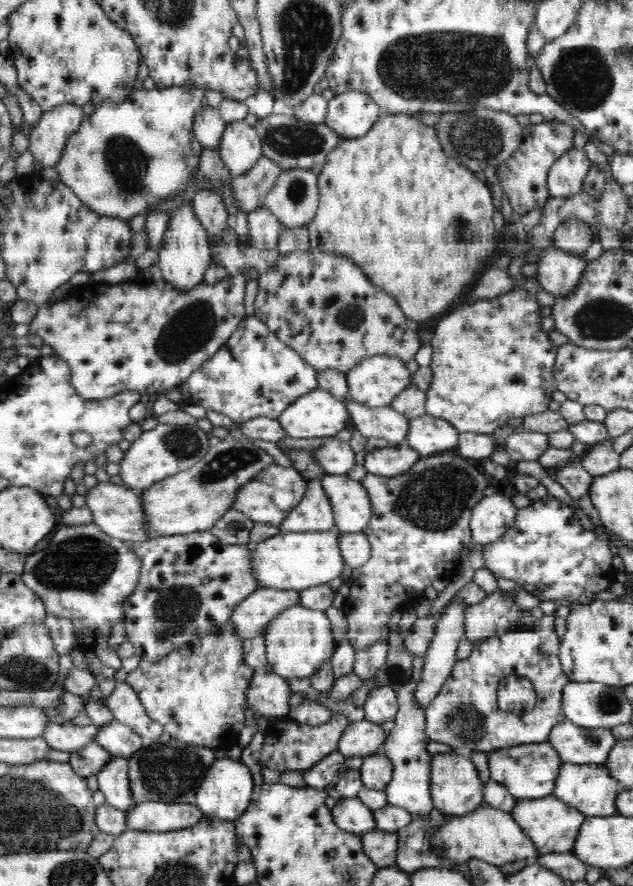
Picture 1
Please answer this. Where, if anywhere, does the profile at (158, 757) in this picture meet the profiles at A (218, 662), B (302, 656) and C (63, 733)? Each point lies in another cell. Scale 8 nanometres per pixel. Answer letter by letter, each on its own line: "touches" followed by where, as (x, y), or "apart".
A: touches (193, 744)
B: apart
C: apart

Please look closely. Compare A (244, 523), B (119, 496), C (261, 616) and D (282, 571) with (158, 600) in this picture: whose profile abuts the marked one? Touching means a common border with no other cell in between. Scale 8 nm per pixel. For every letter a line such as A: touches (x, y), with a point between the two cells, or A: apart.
A: touches (226, 543)
B: touches (139, 541)
C: touches (241, 601)
D: touches (250, 566)

